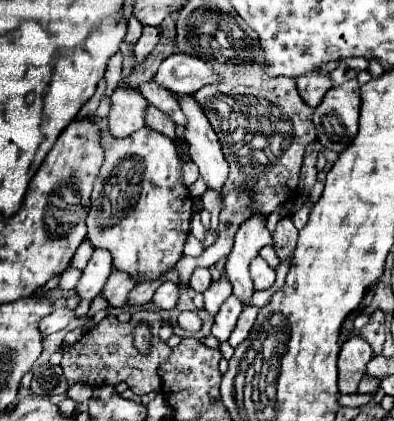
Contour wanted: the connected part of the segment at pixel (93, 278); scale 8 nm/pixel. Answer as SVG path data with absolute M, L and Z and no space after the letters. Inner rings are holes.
M96 249L84 269L84 275L80 277L80 281L74 287L76 295L80 297L80 301L74 309L76 317L84 317L88 313L92 299L100 293L100 289L104 287L104 281L108 279L110 273L112 273L112 257L108 257L108 253L104 253L102 249Z

